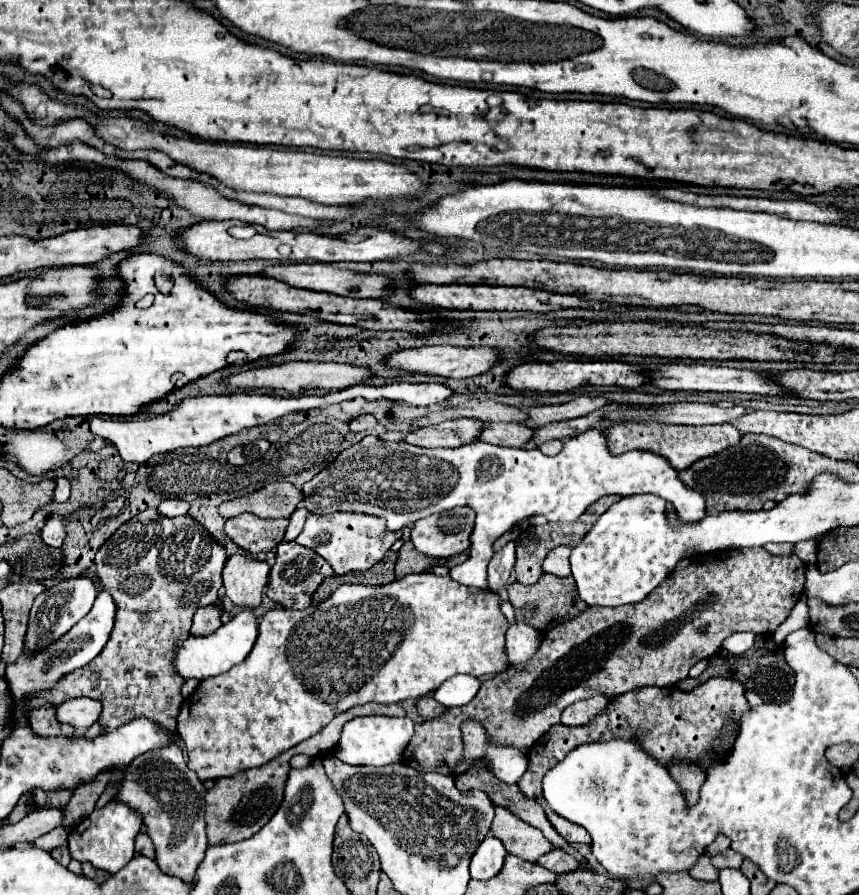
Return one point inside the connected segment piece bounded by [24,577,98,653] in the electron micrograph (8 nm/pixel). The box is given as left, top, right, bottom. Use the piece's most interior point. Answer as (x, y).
(57, 610)

